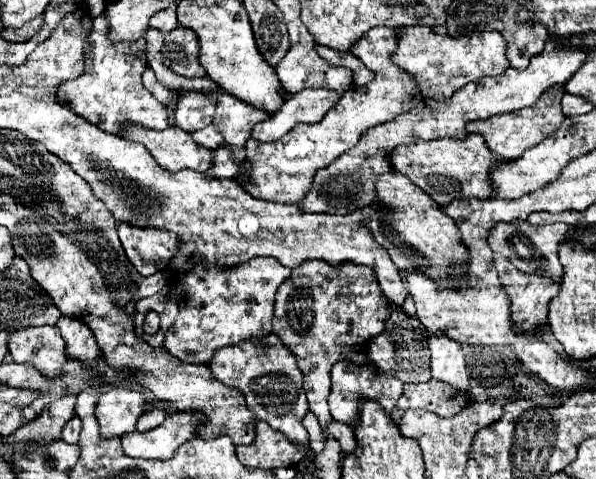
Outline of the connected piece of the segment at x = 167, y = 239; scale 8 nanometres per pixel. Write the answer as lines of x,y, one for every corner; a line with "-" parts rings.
118,223
118,235
130,263
142,275
156,273
158,263
160,269
170,265
180,245
180,237
174,235
172,231
138,227
130,223

